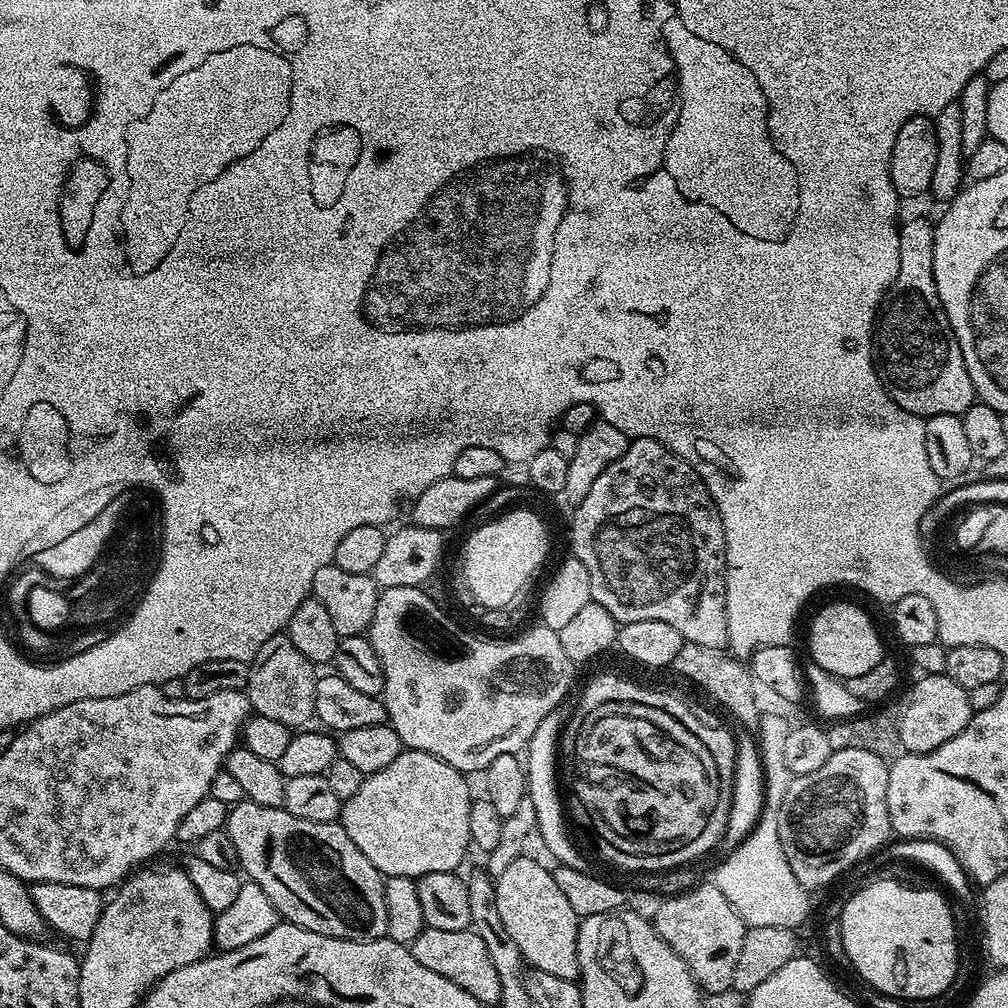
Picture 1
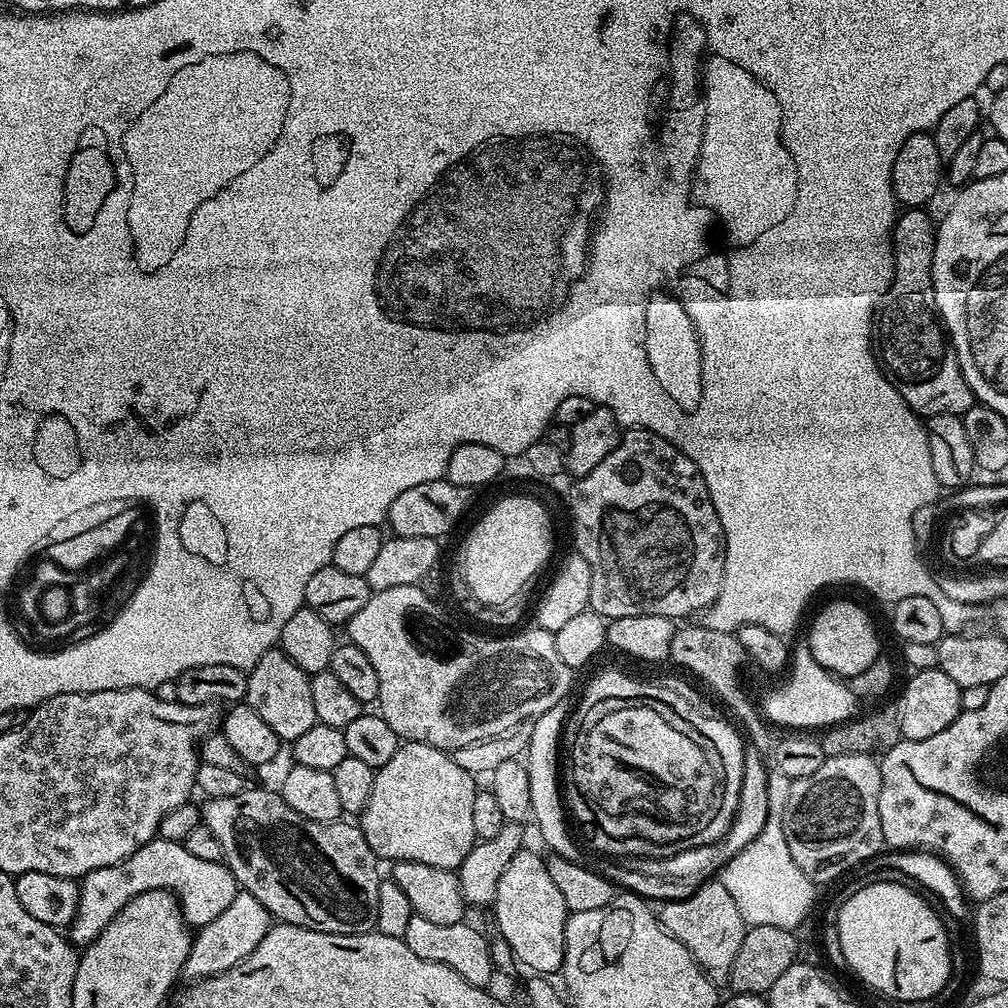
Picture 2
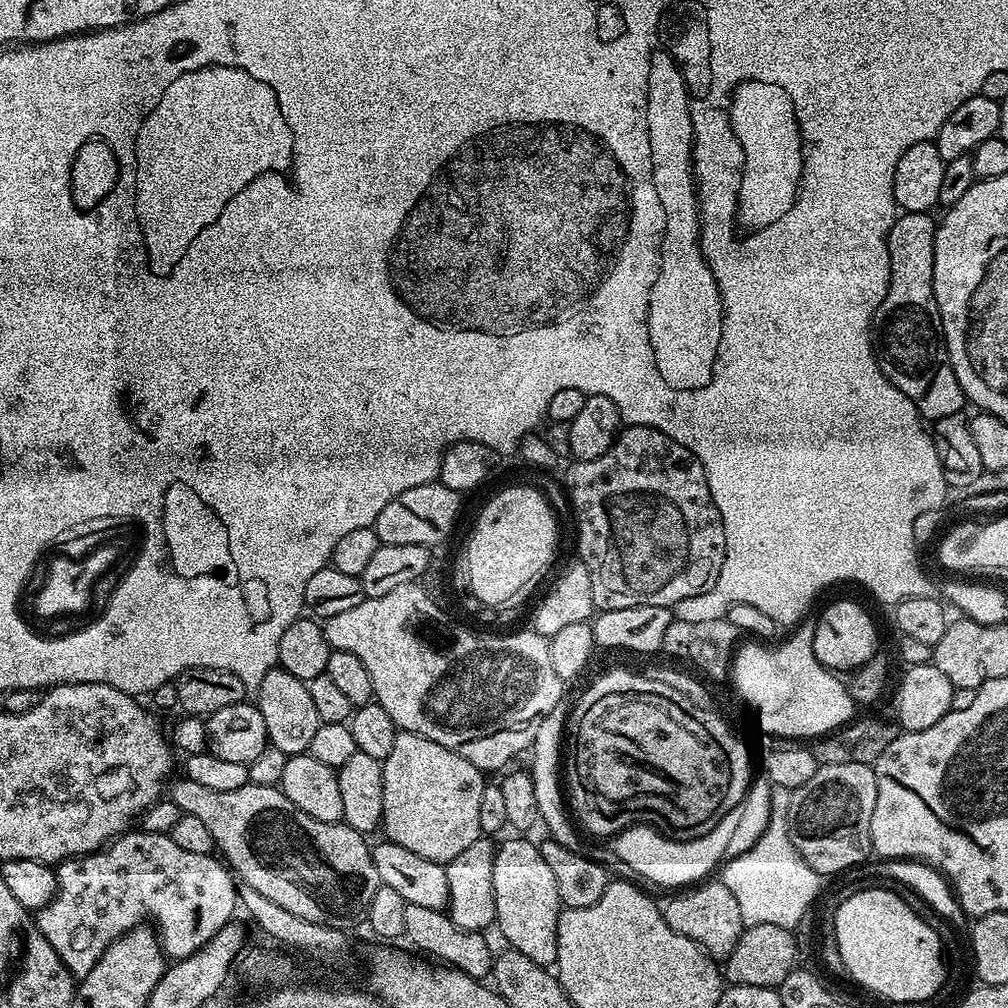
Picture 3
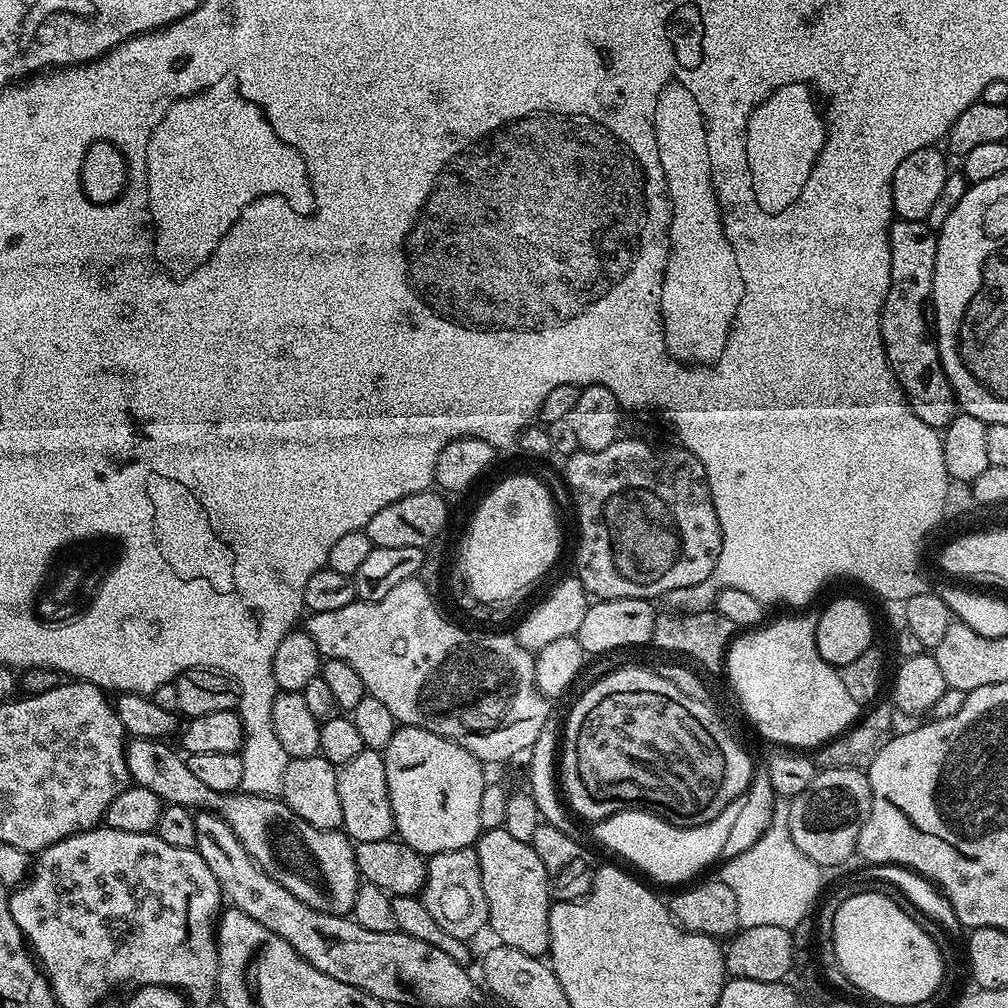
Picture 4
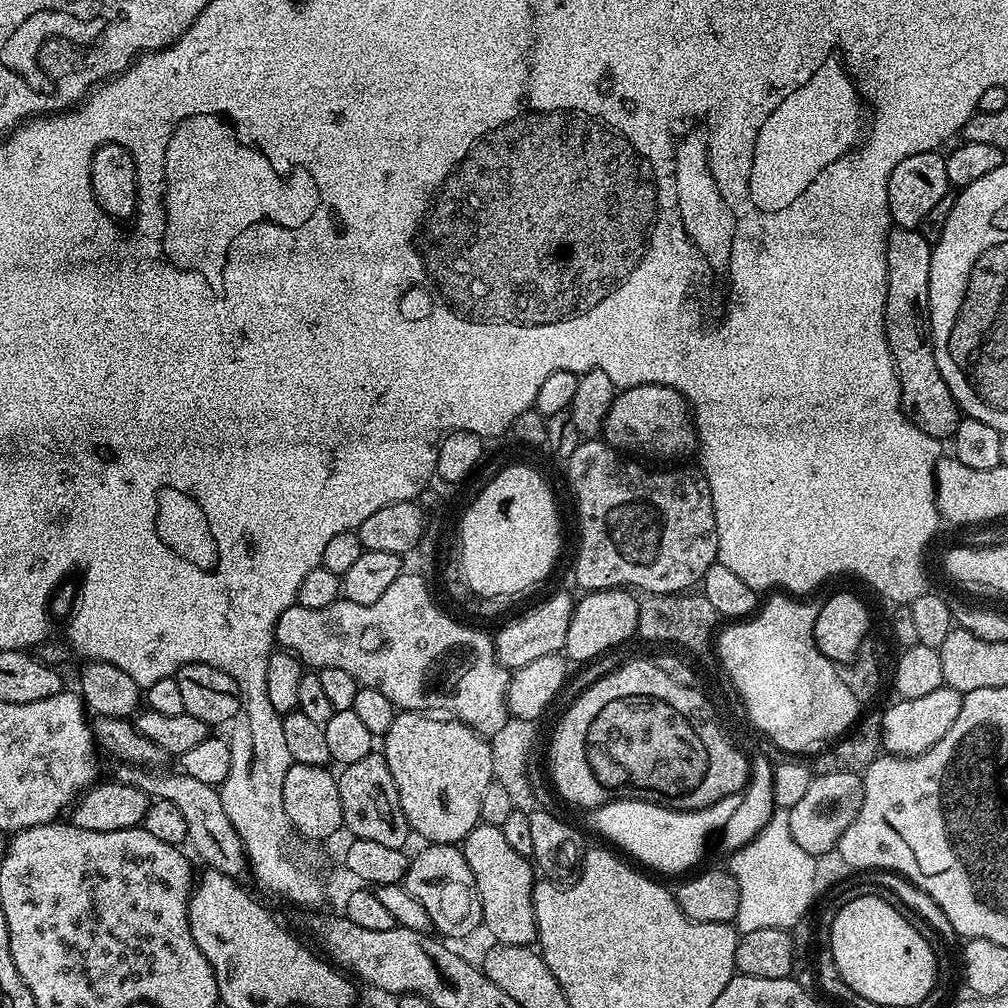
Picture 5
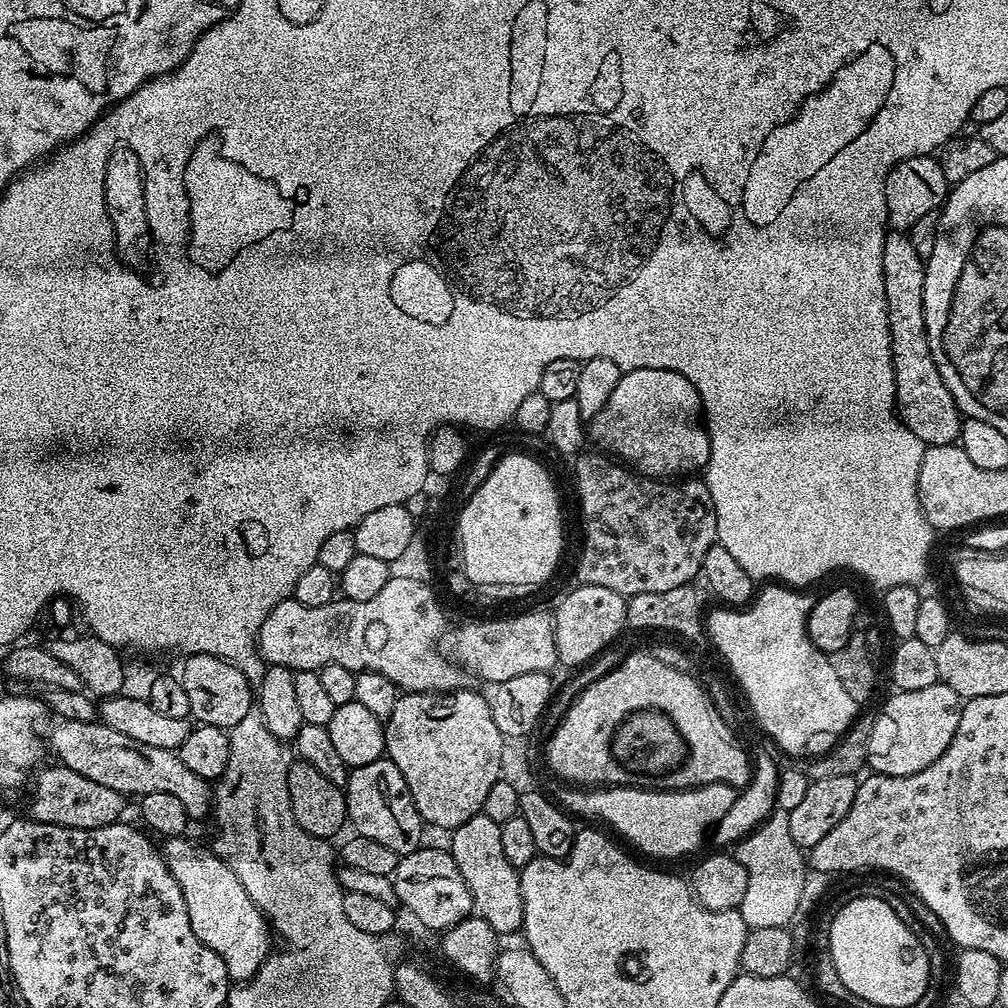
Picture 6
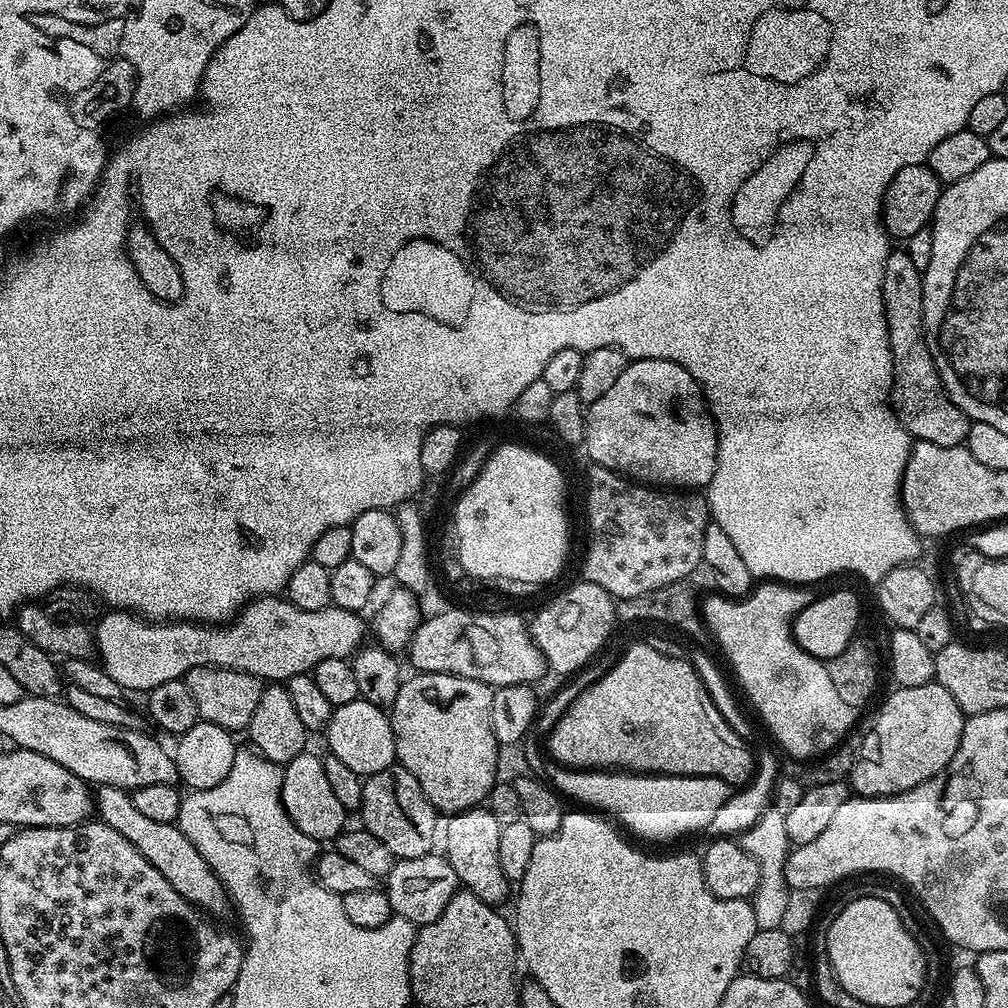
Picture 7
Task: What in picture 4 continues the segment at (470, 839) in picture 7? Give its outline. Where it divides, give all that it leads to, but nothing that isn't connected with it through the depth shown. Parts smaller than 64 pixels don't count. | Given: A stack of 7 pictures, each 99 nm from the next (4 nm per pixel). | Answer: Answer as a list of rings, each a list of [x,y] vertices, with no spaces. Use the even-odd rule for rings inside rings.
[[[503,827],[481,831],[474,847],[482,870],[482,890],[488,907],[487,925],[499,935],[502,944],[522,950],[522,954],[547,957],[550,946],[550,889],[542,858],[538,858],[531,843],[512,837]]]

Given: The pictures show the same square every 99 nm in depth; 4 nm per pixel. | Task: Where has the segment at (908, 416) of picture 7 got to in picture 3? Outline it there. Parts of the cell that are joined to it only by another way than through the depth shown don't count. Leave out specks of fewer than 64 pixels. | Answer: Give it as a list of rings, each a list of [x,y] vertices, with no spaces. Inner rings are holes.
[[[901,211],[897,215],[894,226],[890,226],[890,234],[888,235],[888,253],[890,254],[890,286],[886,290],[886,298],[882,298],[882,302],[878,306],[878,310],[872,319],[872,346],[876,354],[876,361],[880,363],[882,374],[886,374],[886,378],[894,386],[898,386],[898,390],[902,390],[902,394],[906,394],[906,398],[910,398],[910,402],[914,402],[914,406],[920,411],[921,417],[925,421],[935,422],[942,418],[950,418],[950,414],[958,414],[964,412],[966,406],[966,397],[962,386],[958,382],[958,378],[954,374],[954,366],[948,357],[948,348],[944,344],[943,335],[938,331],[940,328],[940,311],[938,310],[938,302],[934,298],[934,242],[936,241],[937,221],[931,220],[933,217],[926,212],[905,212]]]

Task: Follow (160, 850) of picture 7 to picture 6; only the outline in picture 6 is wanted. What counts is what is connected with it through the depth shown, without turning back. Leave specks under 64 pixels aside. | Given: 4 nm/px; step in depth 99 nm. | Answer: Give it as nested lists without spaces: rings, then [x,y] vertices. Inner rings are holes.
[[[187,835],[167,837],[162,844],[162,855],[170,874],[174,874],[174,882],[178,882],[182,890],[186,914],[190,914],[190,926],[200,941],[222,958],[229,981],[247,982],[273,951],[274,933],[262,910],[254,906],[254,898],[246,894],[242,882],[238,882],[238,874],[230,870],[228,863],[211,847],[204,845],[203,848],[188,839]]]

